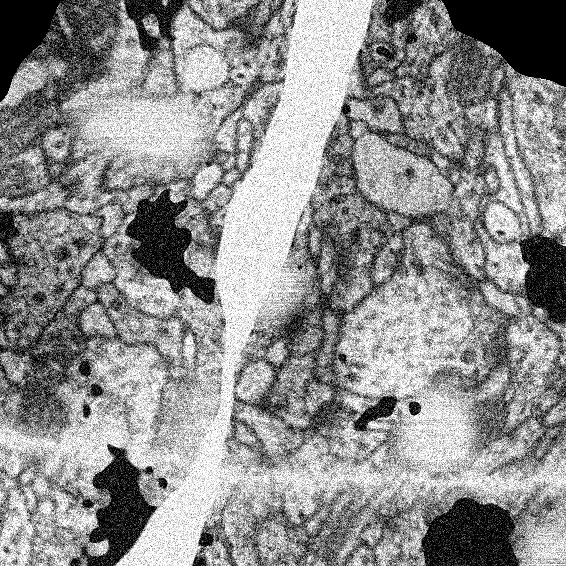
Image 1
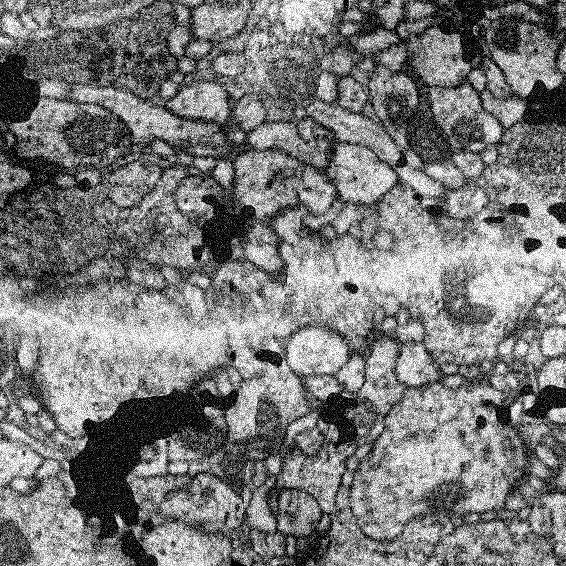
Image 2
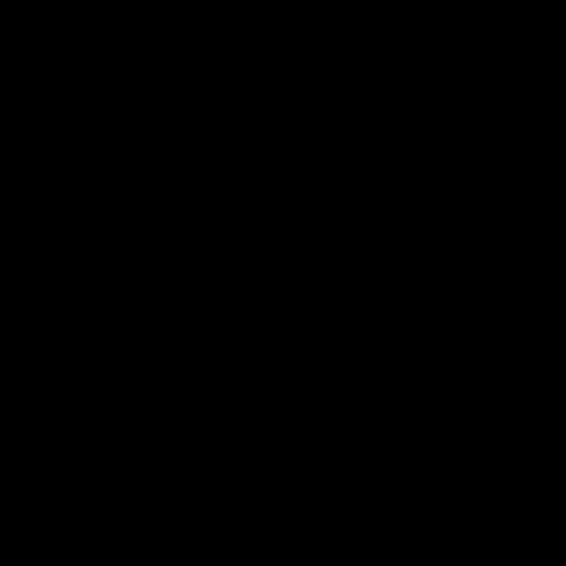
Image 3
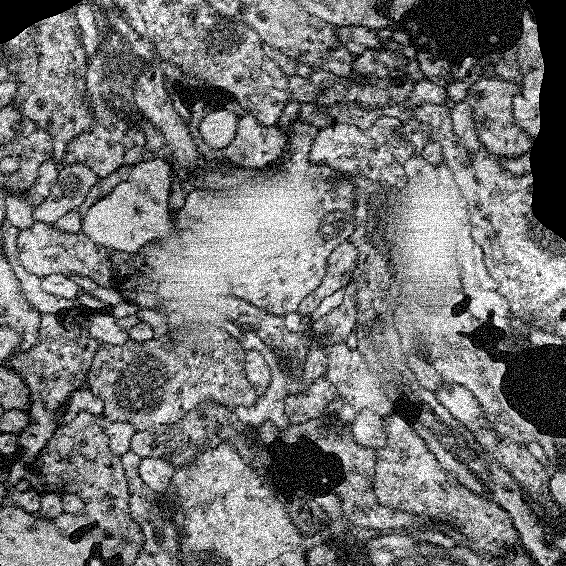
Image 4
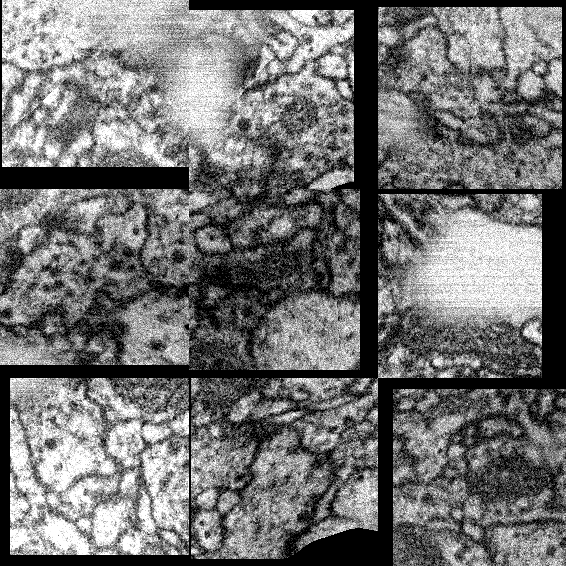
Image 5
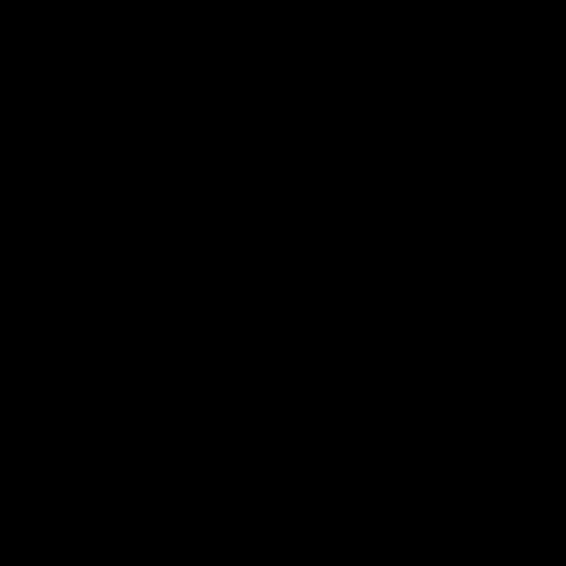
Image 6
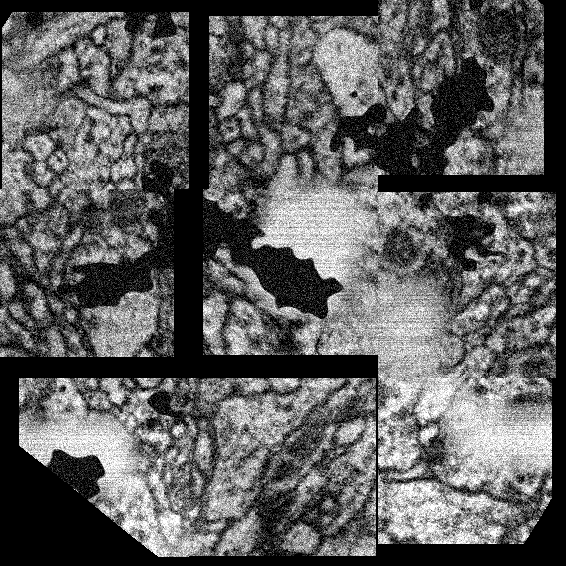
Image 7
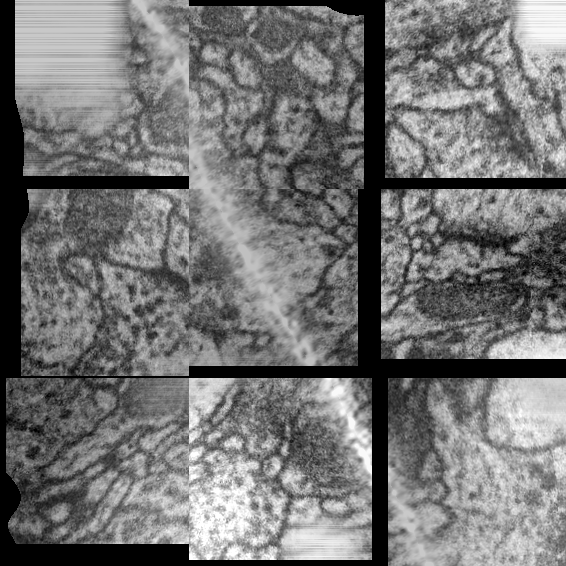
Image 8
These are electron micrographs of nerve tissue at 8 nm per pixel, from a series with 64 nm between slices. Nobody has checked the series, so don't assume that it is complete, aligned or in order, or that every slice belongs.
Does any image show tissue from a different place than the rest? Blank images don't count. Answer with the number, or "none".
2

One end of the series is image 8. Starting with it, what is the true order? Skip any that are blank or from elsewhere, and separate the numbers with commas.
8, 5, 7, 4, 1

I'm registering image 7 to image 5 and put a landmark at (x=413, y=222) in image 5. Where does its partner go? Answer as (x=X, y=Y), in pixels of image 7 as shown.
(x=502, y=325)

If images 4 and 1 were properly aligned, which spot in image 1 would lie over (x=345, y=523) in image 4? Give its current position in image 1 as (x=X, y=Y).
(x=219, y=512)

